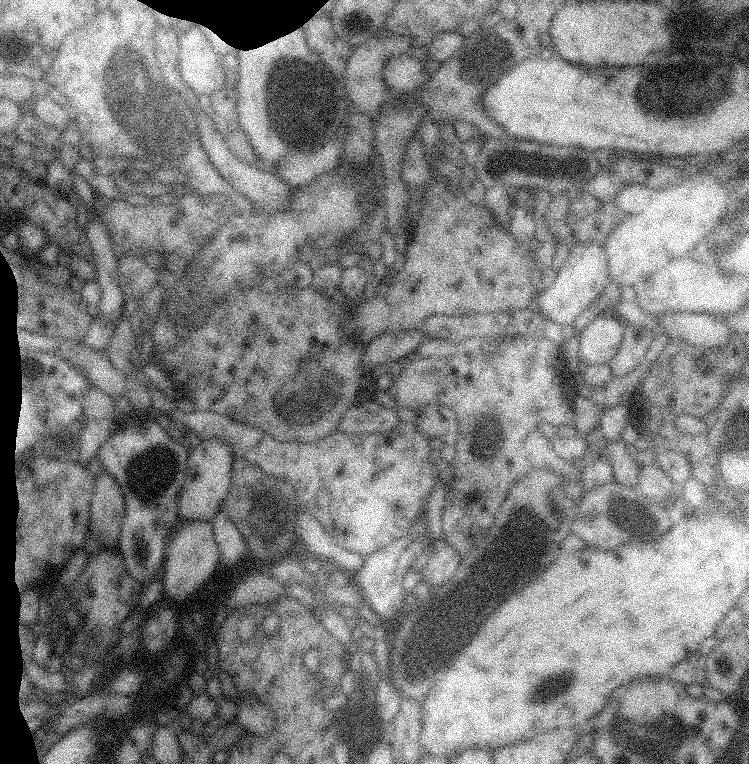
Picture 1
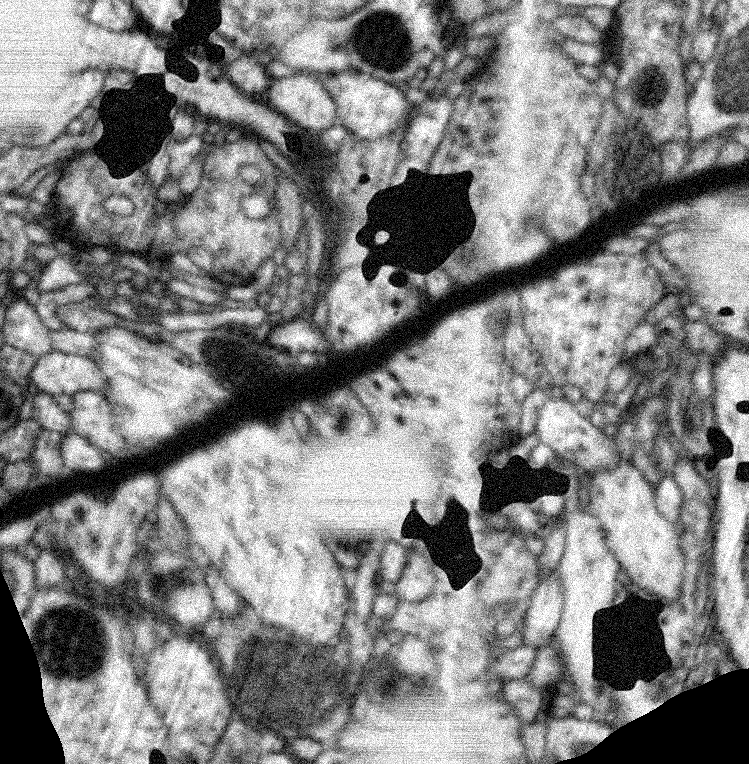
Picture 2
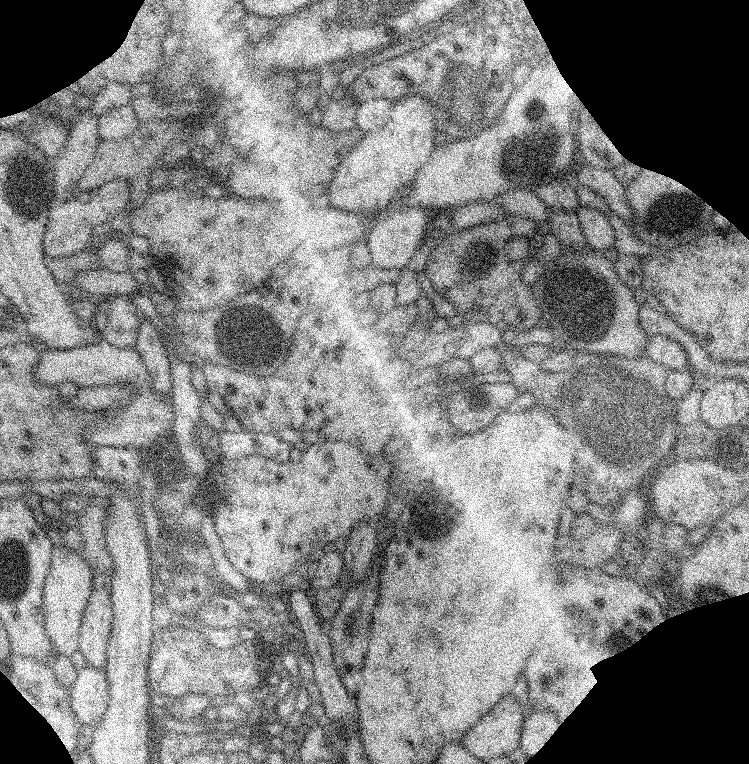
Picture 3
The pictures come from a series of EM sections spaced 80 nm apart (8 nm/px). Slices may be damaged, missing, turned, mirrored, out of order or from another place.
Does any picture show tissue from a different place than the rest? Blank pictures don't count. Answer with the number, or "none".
none

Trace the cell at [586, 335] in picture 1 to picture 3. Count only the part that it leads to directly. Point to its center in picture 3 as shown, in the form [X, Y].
[393, 241]

